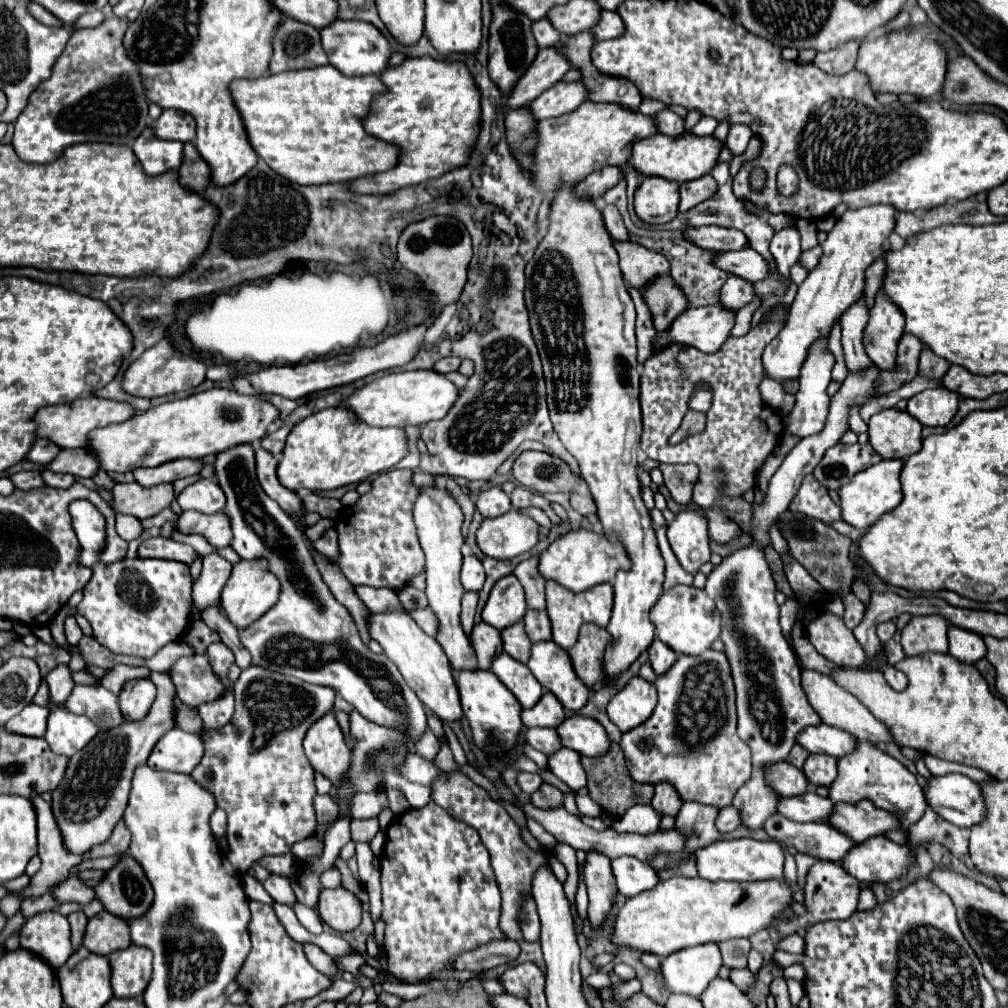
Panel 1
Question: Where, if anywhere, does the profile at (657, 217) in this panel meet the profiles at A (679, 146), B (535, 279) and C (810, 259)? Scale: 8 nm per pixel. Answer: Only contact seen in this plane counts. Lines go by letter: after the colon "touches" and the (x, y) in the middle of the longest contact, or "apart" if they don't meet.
A: touches (664, 177)
B: apart
C: apart

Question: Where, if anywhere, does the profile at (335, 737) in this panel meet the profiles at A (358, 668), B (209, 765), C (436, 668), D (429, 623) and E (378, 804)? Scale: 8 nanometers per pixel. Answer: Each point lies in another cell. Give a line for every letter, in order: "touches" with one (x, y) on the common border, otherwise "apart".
A: apart
B: touches (303, 739)
C: apart
D: apart
E: apart

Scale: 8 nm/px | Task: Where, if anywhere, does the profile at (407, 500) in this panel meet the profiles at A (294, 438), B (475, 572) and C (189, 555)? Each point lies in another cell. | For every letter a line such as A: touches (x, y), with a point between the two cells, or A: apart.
A: touches (385, 471)
B: apart
C: apart

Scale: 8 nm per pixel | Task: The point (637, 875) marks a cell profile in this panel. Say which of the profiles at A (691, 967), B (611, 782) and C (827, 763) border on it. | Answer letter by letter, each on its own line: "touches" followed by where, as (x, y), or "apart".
A: apart
B: apart
C: apart

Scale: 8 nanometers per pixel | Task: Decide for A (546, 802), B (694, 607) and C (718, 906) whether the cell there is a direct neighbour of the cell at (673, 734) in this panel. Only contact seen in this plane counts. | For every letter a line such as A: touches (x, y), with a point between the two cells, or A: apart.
A: apart
B: touches (694, 655)
C: apart

